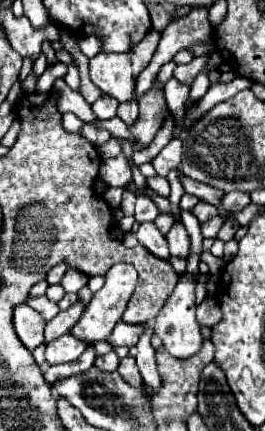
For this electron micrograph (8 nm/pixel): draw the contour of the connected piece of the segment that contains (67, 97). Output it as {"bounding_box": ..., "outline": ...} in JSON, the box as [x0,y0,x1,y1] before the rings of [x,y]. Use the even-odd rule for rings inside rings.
{"bounding_box":[54,79,98,123],"outline":[[[58,79],[54,83],[54,89],[58,91],[58,111],[60,113],[66,113],[66,111],[72,111],[74,115],[78,115],[84,123],[94,123],[98,117],[92,113],[90,105],[84,101],[84,97],[76,91],[72,91],[64,79]]]}

